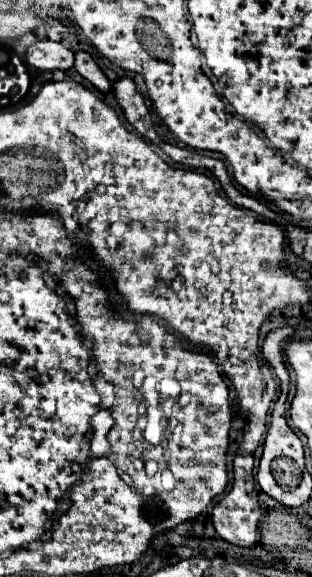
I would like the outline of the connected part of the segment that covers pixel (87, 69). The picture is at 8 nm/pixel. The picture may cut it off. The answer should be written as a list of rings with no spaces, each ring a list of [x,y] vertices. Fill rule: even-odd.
[[[77,51],[75,53],[75,69],[77,69],[77,73],[83,77],[83,79],[87,79],[91,85],[95,85],[99,91],[109,91],[111,89],[111,85],[109,85],[109,81],[107,81],[107,77],[103,75],[103,71],[99,69],[99,65],[93,61],[93,57],[89,55],[89,53],[85,53],[85,51]]]

